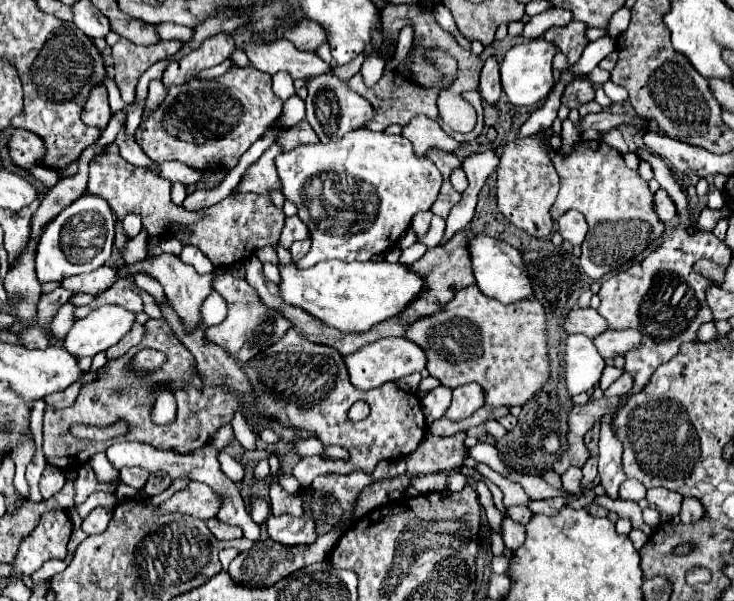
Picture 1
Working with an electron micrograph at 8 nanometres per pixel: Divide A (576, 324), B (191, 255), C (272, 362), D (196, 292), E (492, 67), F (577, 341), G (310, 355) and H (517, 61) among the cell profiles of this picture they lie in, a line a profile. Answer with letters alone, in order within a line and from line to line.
A
B
C G
D
E
F
H

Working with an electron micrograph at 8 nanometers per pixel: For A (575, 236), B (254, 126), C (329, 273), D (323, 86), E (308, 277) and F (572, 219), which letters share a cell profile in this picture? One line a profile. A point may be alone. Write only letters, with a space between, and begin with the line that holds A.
A F
B
C E
D

